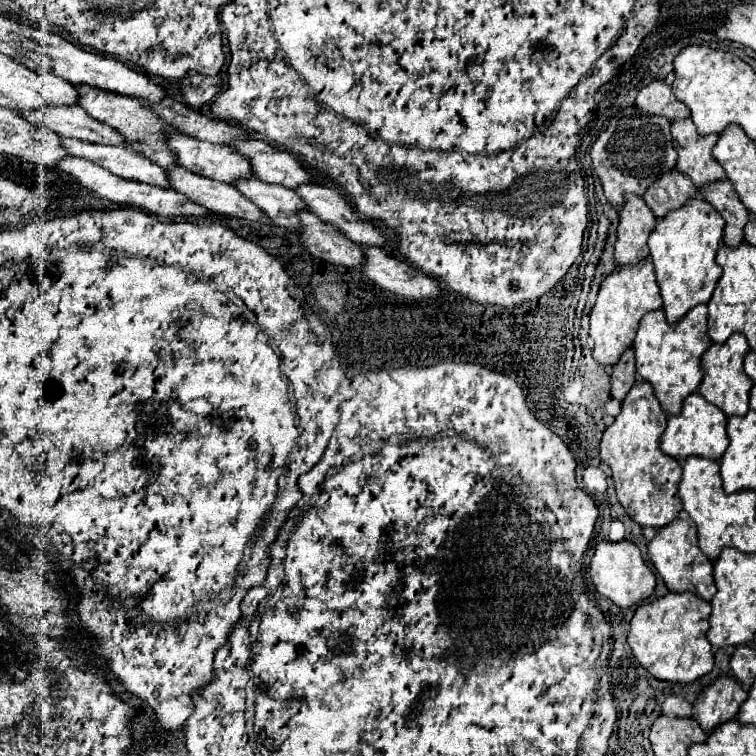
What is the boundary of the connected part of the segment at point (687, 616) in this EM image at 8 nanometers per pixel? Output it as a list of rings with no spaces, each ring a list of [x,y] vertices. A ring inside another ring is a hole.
[[[666,593],[664,597],[644,603],[636,609],[630,621],[628,643],[636,661],[656,679],[692,683],[714,667],[712,645],[706,639],[710,603],[686,593]]]

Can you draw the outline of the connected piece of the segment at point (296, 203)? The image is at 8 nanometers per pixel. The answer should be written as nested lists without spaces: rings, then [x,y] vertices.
[[[238,179],[232,183],[246,199],[250,199],[274,225],[286,227],[290,231],[298,231],[296,225],[296,211],[304,209],[300,197],[284,185],[270,185],[262,183],[260,179]]]

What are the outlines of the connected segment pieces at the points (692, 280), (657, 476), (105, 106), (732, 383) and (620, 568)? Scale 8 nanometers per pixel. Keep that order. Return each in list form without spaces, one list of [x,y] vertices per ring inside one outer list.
[[[700,197],[688,199],[682,207],[666,213],[666,217],[660,217],[656,221],[656,227],[652,229],[648,239],[648,247],[668,321],[678,321],[694,305],[708,303],[708,299],[712,297],[716,281],[722,275],[720,265],[714,261],[722,241],[722,229],[722,215]]]
[[[638,379],[624,397],[620,415],[610,427],[606,427],[600,443],[600,459],[612,469],[620,505],[636,523],[654,529],[672,523],[682,509],[678,497],[682,467],[678,459],[662,453],[660,449],[660,435],[664,433],[664,429],[666,413],[662,411],[652,385],[644,379]]]
[[[74,85],[74,87],[78,91],[76,105],[80,105],[96,121],[106,123],[112,129],[116,129],[124,137],[124,143],[130,151],[136,151],[138,155],[150,159],[152,163],[160,165],[162,169],[170,169],[172,165],[176,165],[170,149],[164,145],[164,133],[168,133],[168,125],[162,125],[162,121],[148,107],[144,107],[136,97],[116,95],[112,91],[94,89],[88,85]]]
[[[734,333],[728,337],[726,343],[712,343],[708,351],[702,355],[702,371],[704,379],[698,387],[698,393],[712,405],[720,407],[728,417],[730,415],[744,415],[748,411],[748,393],[752,387],[752,381],[748,381],[748,375],[744,373],[742,361],[748,351],[748,341],[742,333]]]
[[[626,539],[618,543],[602,541],[594,547],[594,555],[590,559],[590,577],[596,589],[622,609],[642,603],[642,599],[650,597],[656,587],[656,577],[644,563],[640,549],[632,541],[626,541]]]

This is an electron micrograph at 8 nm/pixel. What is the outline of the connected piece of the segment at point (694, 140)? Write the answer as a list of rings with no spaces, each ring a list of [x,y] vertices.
[[[674,119],[672,121],[672,139],[678,145],[678,165],[676,169],[686,173],[696,187],[710,183],[714,179],[726,179],[722,165],[712,157],[712,147],[718,141],[718,135],[700,135],[692,125],[692,119]]]

